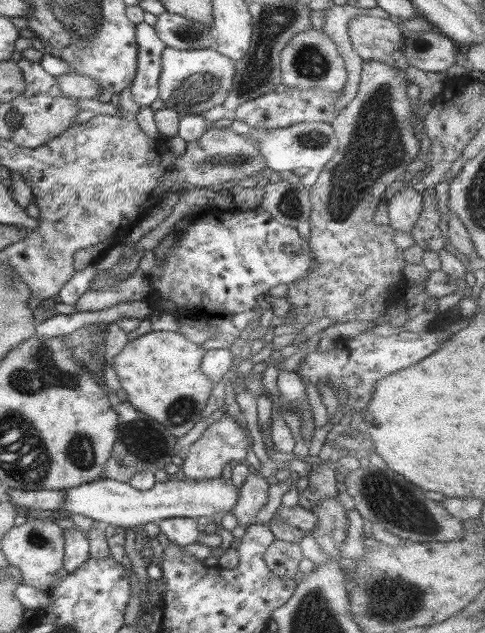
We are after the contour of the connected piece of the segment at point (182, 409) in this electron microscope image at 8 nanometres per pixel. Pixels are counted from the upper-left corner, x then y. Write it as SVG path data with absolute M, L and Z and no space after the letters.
M152 331L127 342L123 351L114 357L112 367L128 395L127 405L149 415L179 438L203 417L214 388L213 381L200 371L205 354L205 348L180 332Z

